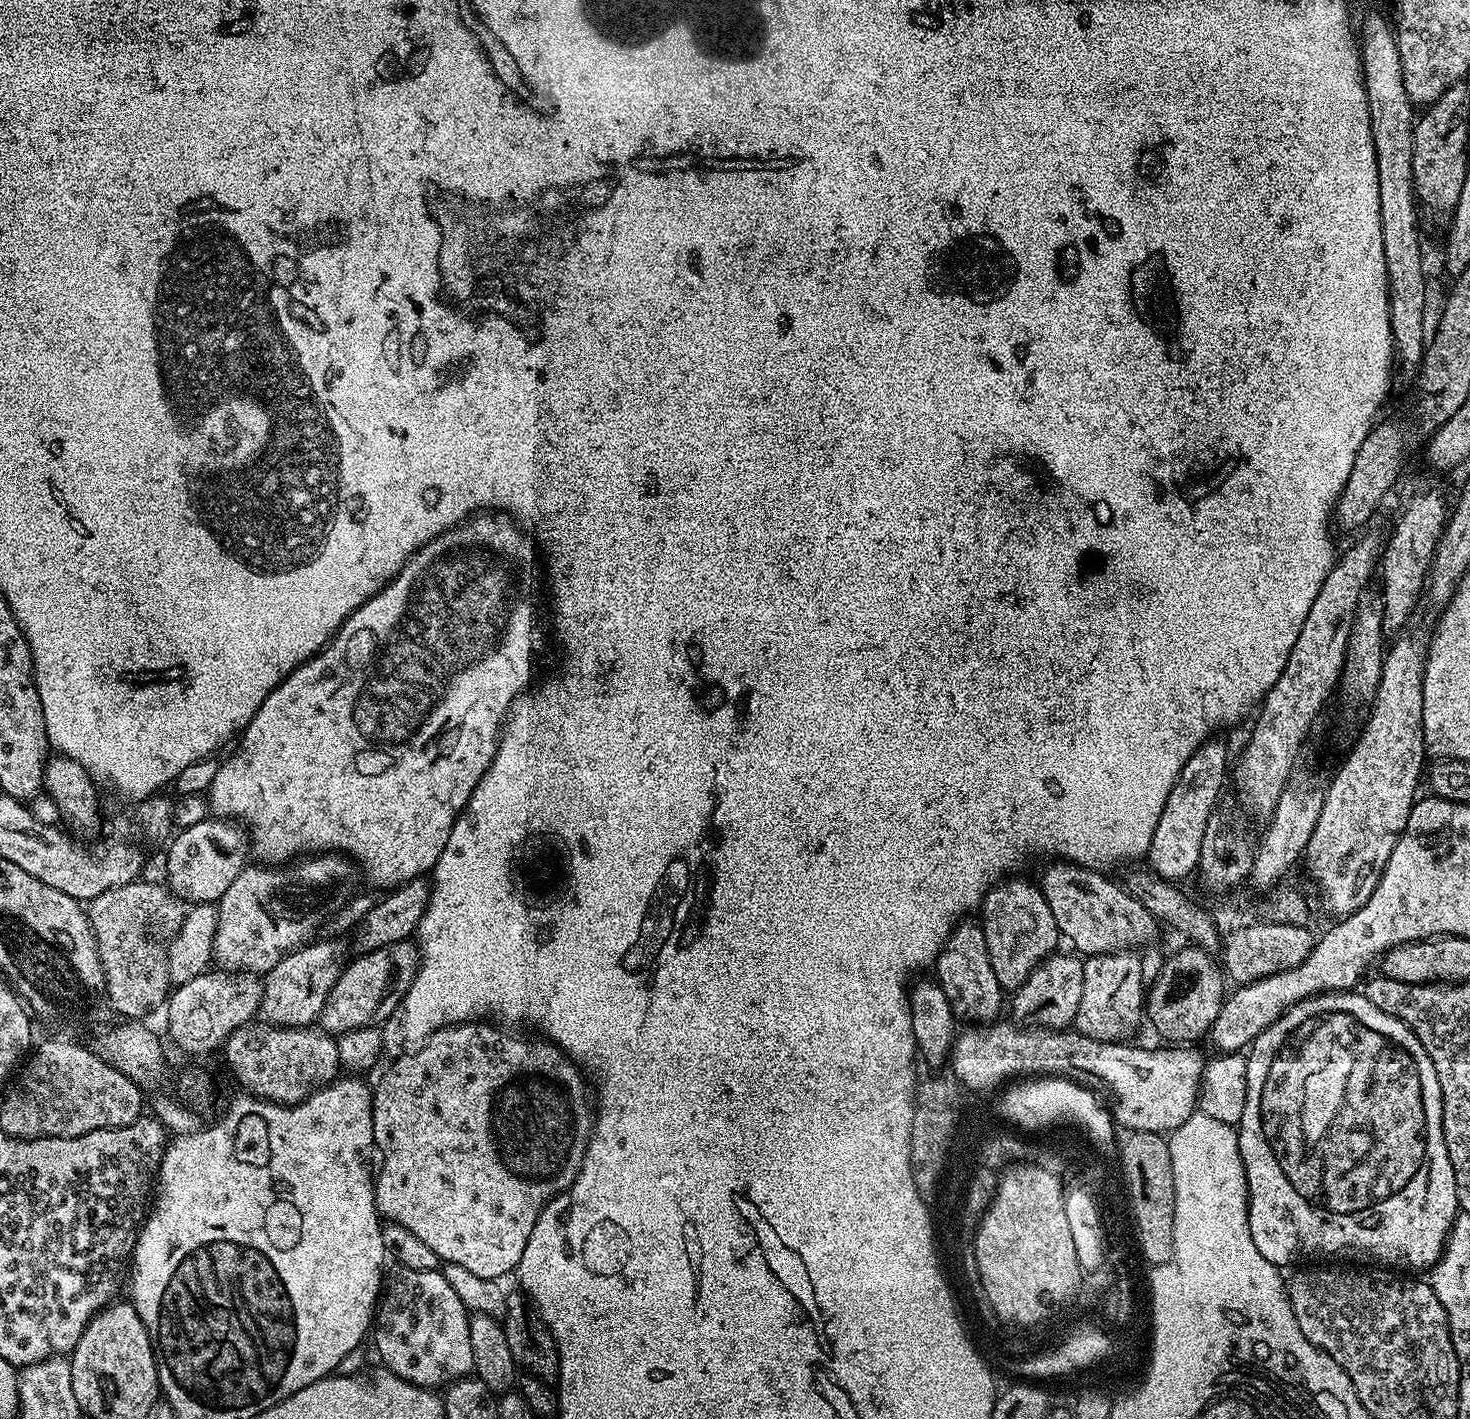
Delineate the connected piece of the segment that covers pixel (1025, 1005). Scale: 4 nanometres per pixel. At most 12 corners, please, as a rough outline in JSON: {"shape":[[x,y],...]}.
{"shape":[[1045,957],[1008,1004],[1015,1023],[1075,1023],[1083,961]]}

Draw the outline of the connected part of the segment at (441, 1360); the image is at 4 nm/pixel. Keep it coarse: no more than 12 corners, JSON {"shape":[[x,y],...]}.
{"shape":[[443,1271],[383,1285],[387,1371],[440,1390],[474,1369],[469,1311]]}

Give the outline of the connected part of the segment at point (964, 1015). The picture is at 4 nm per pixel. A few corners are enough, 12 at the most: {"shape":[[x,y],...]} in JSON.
{"shape":[[957,923],[934,979],[964,1022],[992,1022],[1006,992],[979,923]]}

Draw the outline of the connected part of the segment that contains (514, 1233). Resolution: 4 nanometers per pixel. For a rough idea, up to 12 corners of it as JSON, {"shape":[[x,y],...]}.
{"shape":[[451,1024],[374,1084],[376,1211],[515,1273],[594,1127],[547,1038]]}

